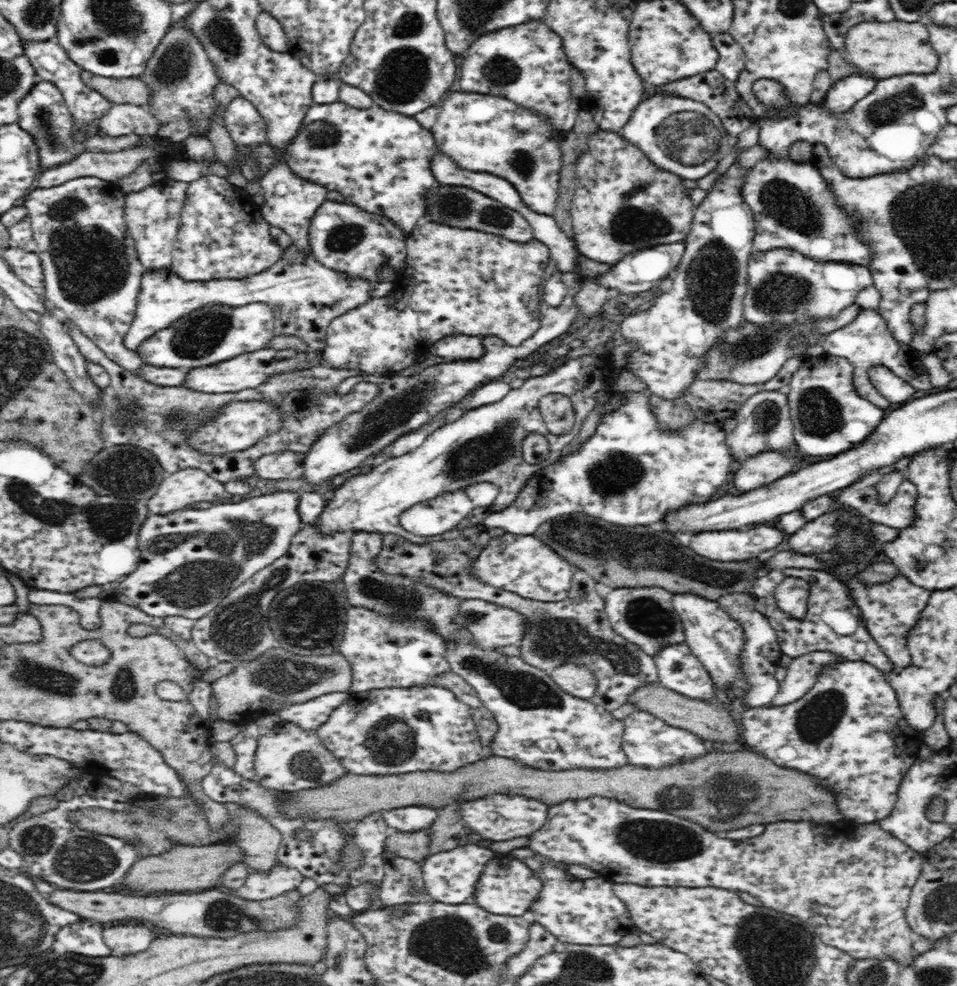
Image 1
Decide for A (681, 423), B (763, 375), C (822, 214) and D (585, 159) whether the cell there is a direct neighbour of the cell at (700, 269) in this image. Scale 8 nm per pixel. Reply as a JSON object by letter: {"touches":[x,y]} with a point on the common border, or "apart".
{"A":{"touches":[666,397]},"B":{"touches":[713,345]},"C":{"touches":[746,203]},"D":{"touches":[691,223]}}

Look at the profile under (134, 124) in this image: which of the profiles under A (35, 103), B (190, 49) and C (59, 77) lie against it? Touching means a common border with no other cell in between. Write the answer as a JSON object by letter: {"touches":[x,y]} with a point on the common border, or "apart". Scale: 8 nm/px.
{"A":{"touches":[125,134]},"B":{"touches":[155,117]},"C":{"touches":[107,112]}}

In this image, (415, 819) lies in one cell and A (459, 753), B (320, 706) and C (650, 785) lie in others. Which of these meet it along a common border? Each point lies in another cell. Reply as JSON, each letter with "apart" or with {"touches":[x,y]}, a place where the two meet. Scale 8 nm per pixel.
{"A":"apart","B":"apart","C":{"touches":[411,805]}}

